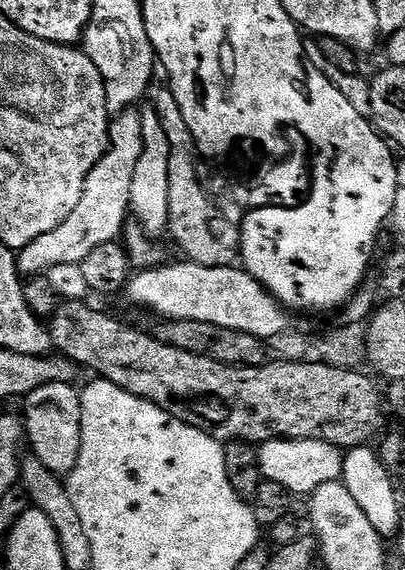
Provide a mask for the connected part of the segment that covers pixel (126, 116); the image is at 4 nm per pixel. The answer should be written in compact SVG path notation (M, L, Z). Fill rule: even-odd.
M137 110L122 111L110 120L110 146L104 157L88 173L88 181L84 181L84 193L80 193L80 201L76 209L52 229L52 233L44 233L44 237L36 237L32 245L17 252L18 269L26 277L45 276L52 265L72 265L82 263L92 249L99 245L115 242L123 234L127 226L130 211L130 194L132 193L132 176L136 174L136 165L140 162L142 152L142 116Z

